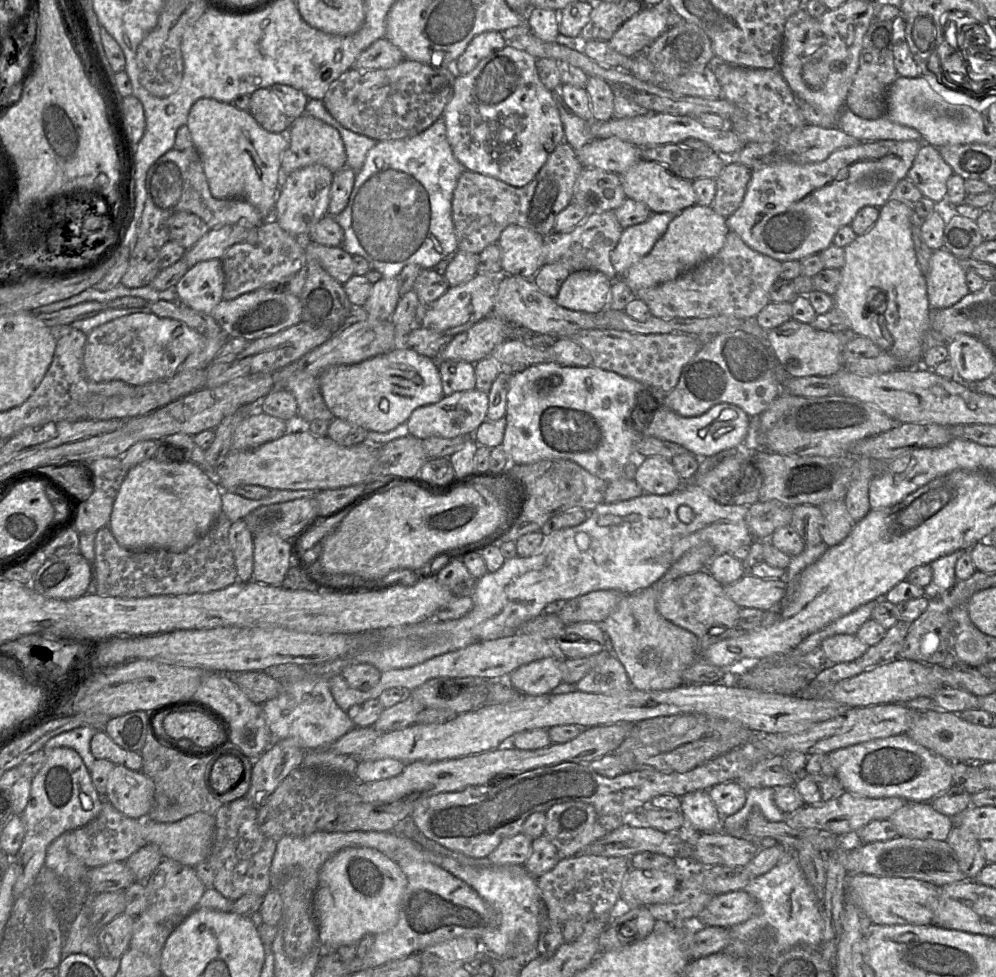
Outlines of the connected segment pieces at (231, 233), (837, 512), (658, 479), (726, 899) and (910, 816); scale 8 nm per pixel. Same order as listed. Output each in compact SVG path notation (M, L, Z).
M225 225L210 229L195 245L186 249L182 260L189 268L204 260L221 260L224 253L237 243L255 244L257 230L258 227L246 228L238 225Z
M845 500L826 502L818 507L825 519L823 542L828 547L840 544L851 533L855 524L848 514Z
M662 456L640 459L634 480L644 493L652 495L671 494L683 486L683 481L672 462Z
M744 890L715 895L697 916L702 926L731 928L750 919L757 912L755 900Z
M907 802L889 820L898 836L915 839L946 841L954 826L951 817L937 812L929 802Z

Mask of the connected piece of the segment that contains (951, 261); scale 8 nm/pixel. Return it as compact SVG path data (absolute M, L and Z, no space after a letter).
M944 247L932 252L930 270L926 275L932 310L949 308L970 293L966 273L959 259Z

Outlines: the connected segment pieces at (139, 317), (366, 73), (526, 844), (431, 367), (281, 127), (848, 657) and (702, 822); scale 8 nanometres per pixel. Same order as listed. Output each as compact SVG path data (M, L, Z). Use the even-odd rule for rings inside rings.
M152 312L129 314L94 328L88 335L84 348L83 366L86 377L93 382L124 381L139 386L173 376L184 360L204 346L205 337L184 322L159 317Z
M407 59L388 69L350 68L331 83L322 102L343 127L355 133L377 141L408 138L442 117L457 76L453 66L433 67Z
M524 833L504 839L487 857L494 866L524 865L528 859L533 840Z
M409 347L391 349L356 364L330 366L318 381L324 402L335 417L380 433L407 422L416 408L435 404L444 397L439 362Z
M260 88L250 95L249 112L268 132L281 133L289 128L291 119L284 113L269 88Z
M835 635L826 638L819 652L833 663L851 662L861 657L868 646L860 641L856 635Z
M694 791L680 797L681 809L687 826L694 833L710 832L722 826L723 816L708 796L707 791Z

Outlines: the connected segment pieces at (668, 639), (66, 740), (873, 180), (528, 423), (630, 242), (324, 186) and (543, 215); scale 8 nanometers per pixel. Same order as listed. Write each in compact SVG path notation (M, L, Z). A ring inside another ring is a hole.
M703 544L687 551L654 585L626 594L616 608L602 622L601 627L613 644L613 654L624 666L633 688L644 691L669 690L683 684L683 672L701 655L699 639L665 619L657 610L661 589L681 576L707 569L715 557L715 550Z
M79 727L63 732L51 738L44 746L43 751L50 751L59 747L75 750L82 758L89 773L94 765L95 757L91 753L90 742L98 730L91 727Z
M878 140L834 151L818 163L796 164L777 161L752 170L750 182L739 208L726 218L731 232L736 233L751 249L780 262L799 260L820 254L828 248L837 231L850 225L857 212L865 206L882 207L897 183L907 177L922 143L917 140Z
M555 361L541 363L541 364L534 364L526 367L525 369L518 371L512 374L509 378L509 391L507 396L507 410L506 410L506 427L504 432L503 441L501 443L501 447L504 452L509 456L511 465L524 465L530 464L541 460L552 460L552 459L564 459L570 460L587 471L591 474L603 479L604 481L610 483L614 480L618 479L625 479L623 478L623 468L625 464L633 459L635 456L635 447L638 442L640 442L645 437L654 437L660 440L674 442L676 444L681 445L684 447L688 452L697 456L698 458L709 457L716 455L724 450L730 450L732 448L741 448L743 442L746 438L748 433L748 428L750 424L750 416L740 407L731 403L719 403L713 407L711 407L707 412L700 416L694 417L683 417L679 414L675 413L668 407L663 404L663 399L666 395L664 395L660 390L656 388L649 388L648 386L632 379L623 377L615 372L603 370L597 368L595 366L586 366L586 367L574 367L574 366L563 366ZM552 376L559 376L561 382L559 385L550 385L549 379ZM644 399L651 399L655 400L655 409L653 411L647 410L643 406ZM706 427L706 434L705 436L701 437L699 435L699 431Z
M653 213L645 222L623 230L616 247L610 253L610 262L618 277L652 250L677 214Z
M312 164L283 176L275 203L274 220L289 234L304 241L312 226L328 214L333 172L321 164Z
M564 141L549 154L535 177L523 187L513 187L493 177L463 171L452 197L452 221L458 250L479 254L496 243L509 225L519 225L541 236L549 235L558 214L573 201L574 184L583 169L576 151Z

